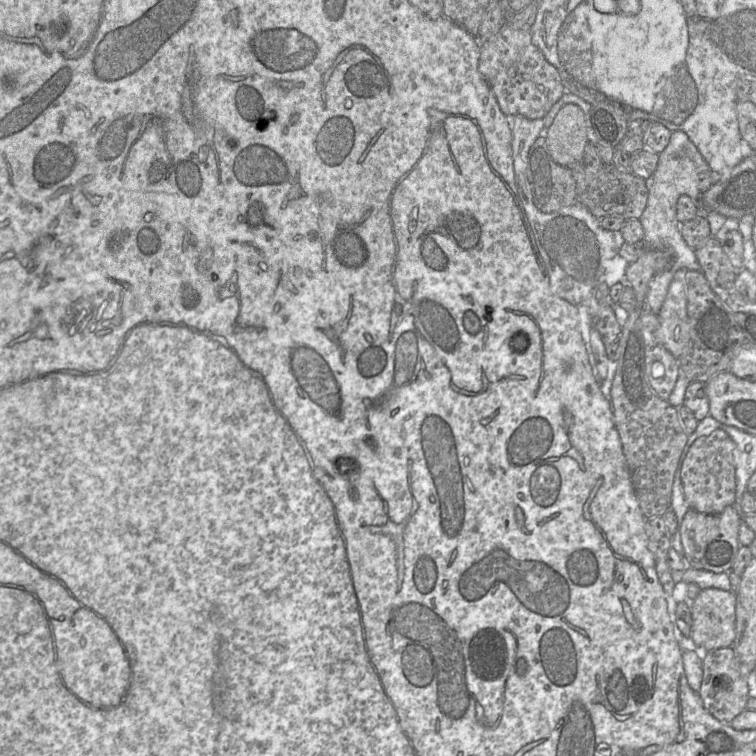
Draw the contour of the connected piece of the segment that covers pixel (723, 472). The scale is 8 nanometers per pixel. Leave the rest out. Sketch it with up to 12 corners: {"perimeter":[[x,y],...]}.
{"perimeter":[[722,429],[700,436],[681,466],[691,509],[736,503],[735,443]]}

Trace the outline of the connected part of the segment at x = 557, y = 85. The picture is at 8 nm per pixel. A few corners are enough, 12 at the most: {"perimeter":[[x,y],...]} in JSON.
{"perimeter":[[529,30],[482,42],[478,71],[505,116],[543,119],[566,92]]}

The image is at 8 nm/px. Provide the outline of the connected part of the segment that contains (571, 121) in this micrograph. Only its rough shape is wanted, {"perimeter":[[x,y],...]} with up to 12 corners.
{"perimeter":[[563,106],[544,133],[557,164],[582,163],[588,144],[579,106]]}

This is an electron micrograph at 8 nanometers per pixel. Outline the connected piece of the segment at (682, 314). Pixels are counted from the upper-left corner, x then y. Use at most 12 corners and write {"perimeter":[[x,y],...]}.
{"perimeter":[[686,271],[675,273],[656,338],[676,358],[689,337]]}

